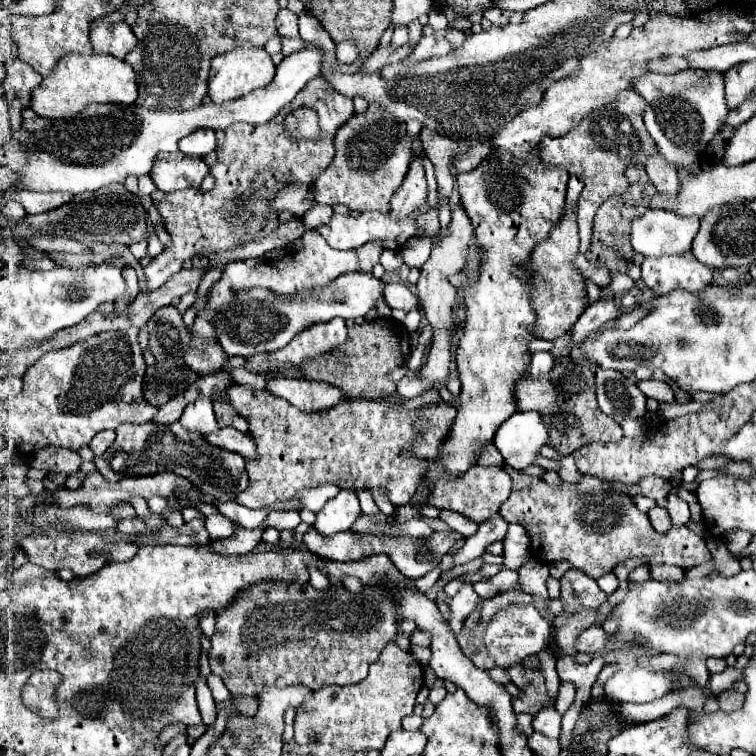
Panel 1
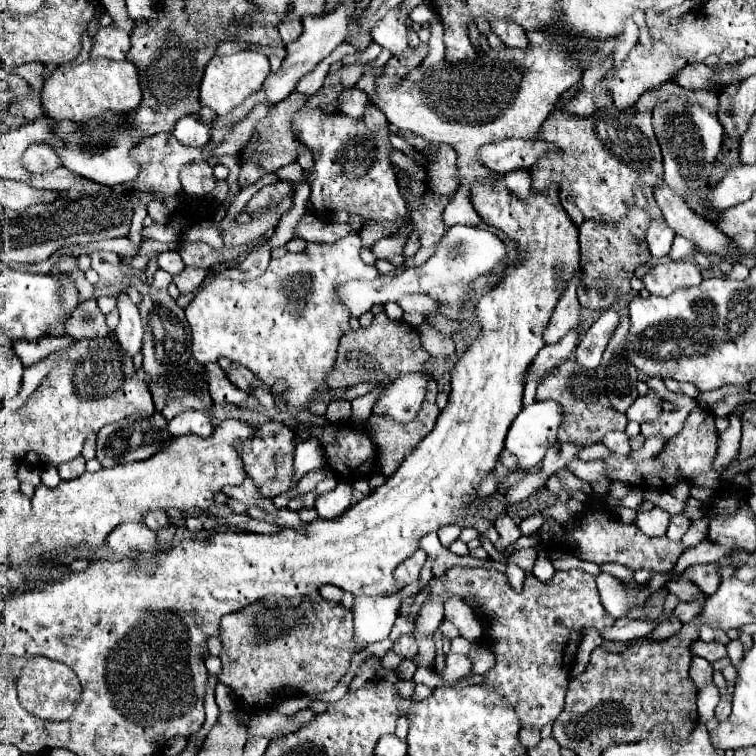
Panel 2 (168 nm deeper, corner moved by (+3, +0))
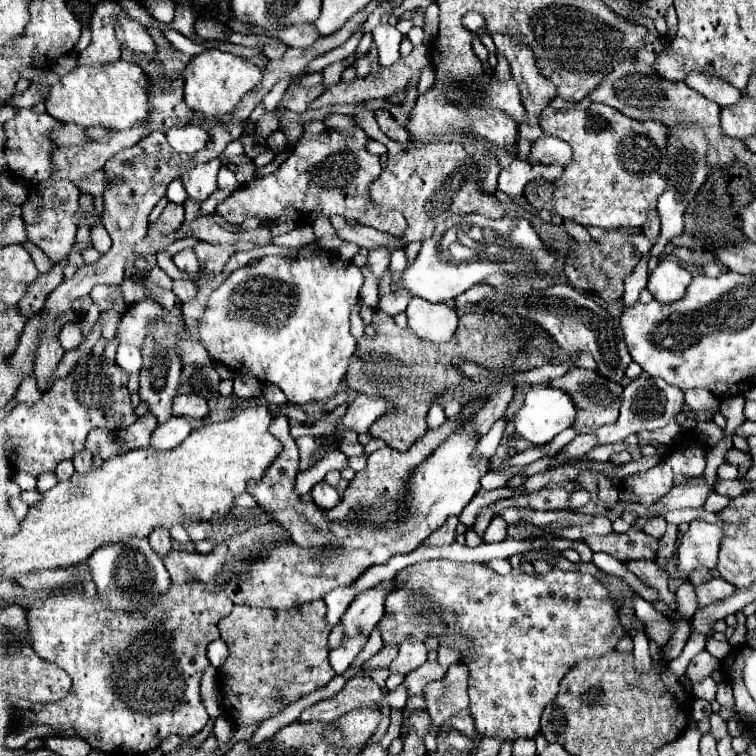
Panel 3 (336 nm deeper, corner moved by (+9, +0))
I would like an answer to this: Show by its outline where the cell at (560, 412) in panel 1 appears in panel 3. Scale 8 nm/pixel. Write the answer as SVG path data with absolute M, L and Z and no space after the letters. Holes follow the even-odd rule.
M571 368L565 376L561 376L559 380L553 380L551 386L565 390L567 394L571 394L575 406L577 406L577 420L573 424L573 428L579 434L585 432L595 432L599 426L607 426L611 422L617 420L619 416L619 406L621 406L621 396L623 396L623 386L615 384L607 378L603 378L597 372L585 370L585 368Z

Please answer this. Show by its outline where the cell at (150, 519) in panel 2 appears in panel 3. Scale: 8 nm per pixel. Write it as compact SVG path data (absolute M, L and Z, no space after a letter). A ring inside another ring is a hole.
M155 528L151 534L149 534L149 544L151 548L157 552L159 558L165 558L169 552L171 552L171 536L167 530L163 528Z

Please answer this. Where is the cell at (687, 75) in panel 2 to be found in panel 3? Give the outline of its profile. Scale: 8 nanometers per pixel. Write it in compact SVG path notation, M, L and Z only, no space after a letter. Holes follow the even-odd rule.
M693 72L687 76L685 84L693 90L697 90L699 94L703 94L705 98L713 100L715 104L719 104L721 108L725 106L733 106L735 102L739 102L743 98L743 92L739 92L737 88L733 88L729 82L715 78L715 76L707 76L707 74L699 74Z

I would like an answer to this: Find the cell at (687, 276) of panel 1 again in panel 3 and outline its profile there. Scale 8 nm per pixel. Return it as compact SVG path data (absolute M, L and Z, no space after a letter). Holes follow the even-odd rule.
M663 260L659 266L651 272L647 290L653 294L653 298L661 304L677 302L685 296L689 282L693 280L691 272L683 266L679 266L675 260Z

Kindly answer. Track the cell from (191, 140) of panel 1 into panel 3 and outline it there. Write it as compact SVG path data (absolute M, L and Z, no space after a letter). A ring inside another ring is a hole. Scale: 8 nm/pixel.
M187 124L187 126L181 126L181 128L171 128L167 132L167 140L177 152L195 154L201 148L205 148L205 144L209 140L209 134L201 126Z

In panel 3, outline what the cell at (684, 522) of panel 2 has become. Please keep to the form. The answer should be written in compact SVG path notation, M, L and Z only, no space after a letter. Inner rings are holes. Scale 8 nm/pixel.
M669 524L667 528L667 534L659 540L659 554L655 558L655 562L665 568L667 562L675 556L675 546L677 546L677 526L675 524Z

